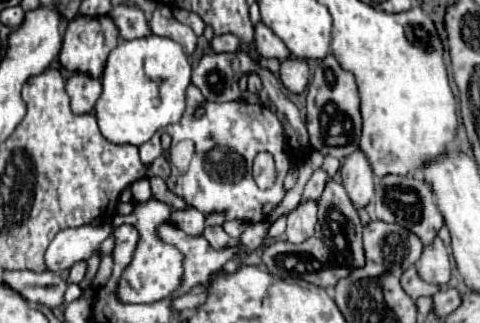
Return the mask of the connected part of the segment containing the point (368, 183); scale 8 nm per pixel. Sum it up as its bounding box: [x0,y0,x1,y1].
[340,150,374,210]

